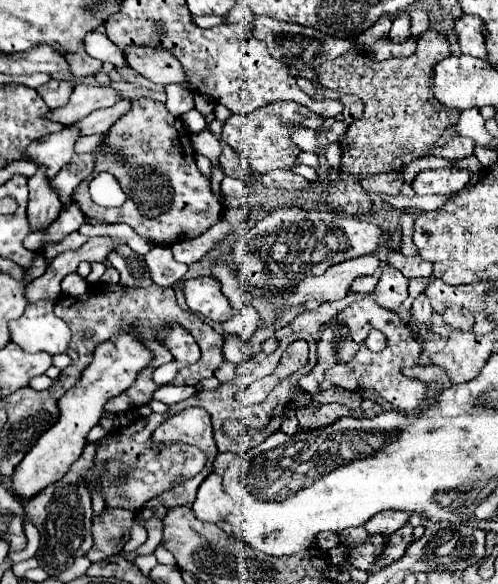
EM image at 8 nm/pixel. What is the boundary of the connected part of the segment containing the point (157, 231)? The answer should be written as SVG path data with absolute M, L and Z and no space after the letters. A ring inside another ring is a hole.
M138 98L138 100L134 100L132 102L132 110L126 116L122 116L110 128L110 132L106 134L104 140L110 146L130 146L130 156L126 158L126 162L118 162L112 156L98 156L92 174L98 174L98 172L112 172L112 174L116 174L116 178L124 186L124 192L128 194L128 200L120 208L102 208L102 206L96 206L92 202L90 194L88 194L88 184L92 180L92 176L88 176L74 190L74 200L80 204L80 210L84 212L86 218L94 218L98 222L108 222L108 224L124 222L124 224L132 226L134 232L138 232L146 240L168 244L168 246L174 244L174 242L178 242L182 234L186 234L188 238L196 238L196 234L204 234L210 226L214 226L220 220L220 216L224 212L222 200L218 200L216 196L212 196L210 182L196 168L194 148L190 144L190 132L182 124L180 118L172 116L166 110L166 106L162 102L156 102L156 100L150 100L150 98Z

